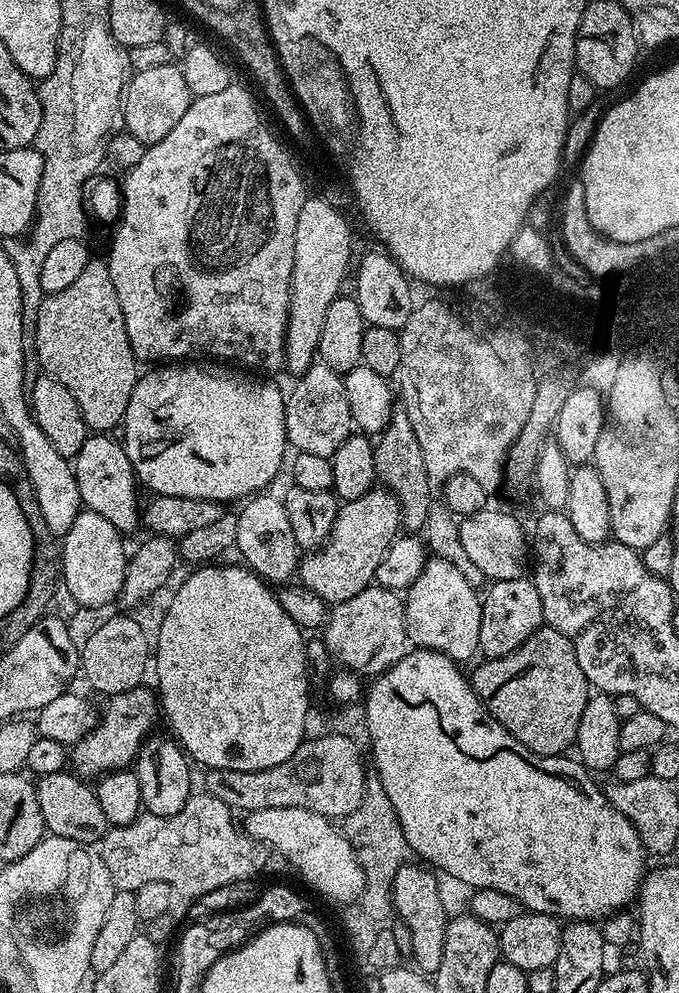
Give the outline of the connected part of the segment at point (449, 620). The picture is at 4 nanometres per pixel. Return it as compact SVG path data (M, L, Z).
M431 557L404 594L404 615L409 643L416 648L442 652L462 664L480 649L481 595L462 572L445 559Z

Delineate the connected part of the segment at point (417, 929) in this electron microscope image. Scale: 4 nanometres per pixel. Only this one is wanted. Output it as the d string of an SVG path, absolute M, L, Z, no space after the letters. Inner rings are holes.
M415 863L403 864L398 870L398 874L394 874L390 904L391 907L396 907L396 912L400 915L397 916L399 923L404 924L406 930L410 930L412 937L410 956L414 960L413 965L424 974L434 974L442 962L450 912L444 909L444 900L440 897L440 884L436 881L437 873Z

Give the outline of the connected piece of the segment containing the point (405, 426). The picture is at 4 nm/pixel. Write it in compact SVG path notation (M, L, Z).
M403 406L393 407L390 422L384 427L383 432L379 433L375 441L374 470L377 481L392 492L400 504L401 525L409 533L419 533L432 509L434 488L428 483L426 462L422 462L422 446L418 446L414 426L410 426L410 418L406 418L406 410Z

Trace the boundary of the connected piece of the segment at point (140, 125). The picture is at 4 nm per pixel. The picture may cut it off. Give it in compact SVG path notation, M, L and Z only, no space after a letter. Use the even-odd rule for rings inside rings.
M152 64L129 79L122 101L122 124L138 142L145 146L162 142L175 124L182 119L182 114L192 105L194 97L186 86L183 67L172 64Z

